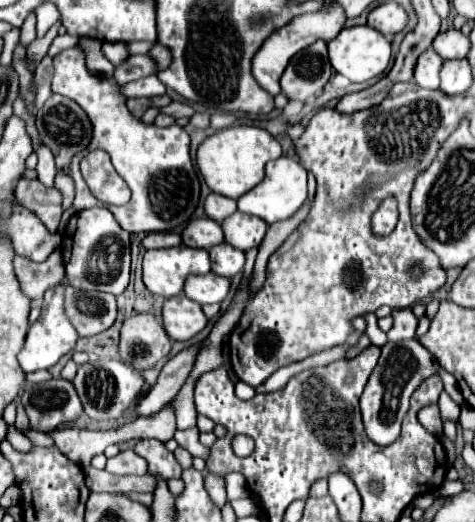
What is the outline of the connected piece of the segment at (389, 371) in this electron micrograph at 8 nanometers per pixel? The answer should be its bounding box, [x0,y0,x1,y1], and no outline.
[359,339,439,445]

